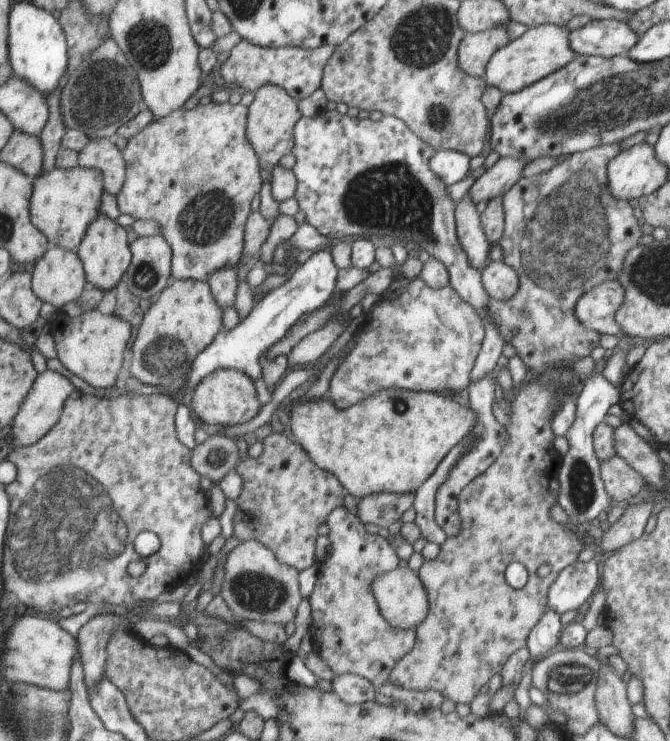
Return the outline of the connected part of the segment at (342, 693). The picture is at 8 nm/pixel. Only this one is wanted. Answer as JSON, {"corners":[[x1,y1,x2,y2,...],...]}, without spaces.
{"corners":[[342,674,335,676,332,683,332,692,348,706,360,706,365,702,379,699,375,686,367,678,355,674]]}

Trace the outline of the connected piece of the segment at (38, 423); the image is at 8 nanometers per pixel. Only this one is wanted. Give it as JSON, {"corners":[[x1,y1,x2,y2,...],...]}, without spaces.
{"corners":[[51,369,42,372,35,387,32,388,32,394,28,394,28,400,24,402,24,408,20,410,12,426,11,439,9,439,11,446,16,449,22,446,32,446,50,434,60,424,66,403,74,392,76,392,74,382,64,374]]}

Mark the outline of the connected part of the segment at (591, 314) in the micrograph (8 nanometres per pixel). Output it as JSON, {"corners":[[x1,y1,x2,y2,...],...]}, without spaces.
{"corners":[[618,280,602,282,592,288,576,305,576,316,584,324,599,334,625,337,623,327,616,322,616,314,624,304,626,291]]}

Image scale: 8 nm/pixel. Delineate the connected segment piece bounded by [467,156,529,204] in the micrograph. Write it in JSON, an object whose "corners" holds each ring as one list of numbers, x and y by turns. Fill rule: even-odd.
{"corners":[[499,158,498,161,476,179,468,190,474,204,485,202,502,196,508,192,516,182,521,180,522,170,526,168,528,160,520,158]]}

